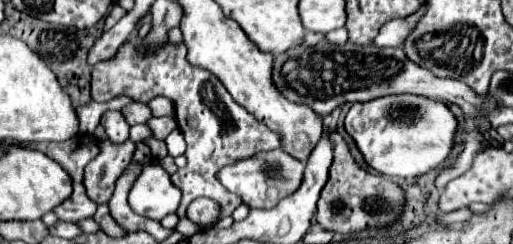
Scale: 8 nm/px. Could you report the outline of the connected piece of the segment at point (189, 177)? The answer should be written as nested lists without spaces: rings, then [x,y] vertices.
[[[128,41],[128,43],[124,43],[118,49],[116,55],[112,55],[110,59],[104,59],[104,61],[92,65],[92,95],[94,95],[94,101],[106,103],[106,101],[110,101],[110,99],[114,99],[116,95],[122,95],[122,93],[134,97],[140,103],[148,103],[150,99],[154,99],[158,95],[164,95],[164,97],[172,99],[172,103],[174,103],[178,127],[184,133],[184,139],[188,143],[188,149],[186,149],[188,163],[186,163],[184,169],[178,169],[172,175],[172,181],[182,191],[182,203],[180,203],[180,207],[176,211],[178,217],[184,217],[186,215],[186,207],[194,199],[198,199],[198,197],[222,199],[220,219],[232,215],[232,211],[242,201],[238,199],[238,195],[230,195],[230,191],[226,191],[222,187],[222,183],[216,179],[216,173],[226,163],[234,163],[234,159],[246,159],[246,157],[250,157],[250,155],[254,155],[258,151],[270,151],[274,147],[280,147],[280,135],[276,131],[270,131],[262,121],[254,119],[244,107],[240,107],[232,99],[232,95],[226,91],[226,87],[220,83],[220,79],[216,75],[212,75],[210,71],[206,71],[202,67],[192,65],[186,59],[186,45],[184,43],[180,43],[180,45],[164,43],[158,49],[144,49],[144,51],[140,51],[134,41]]]

